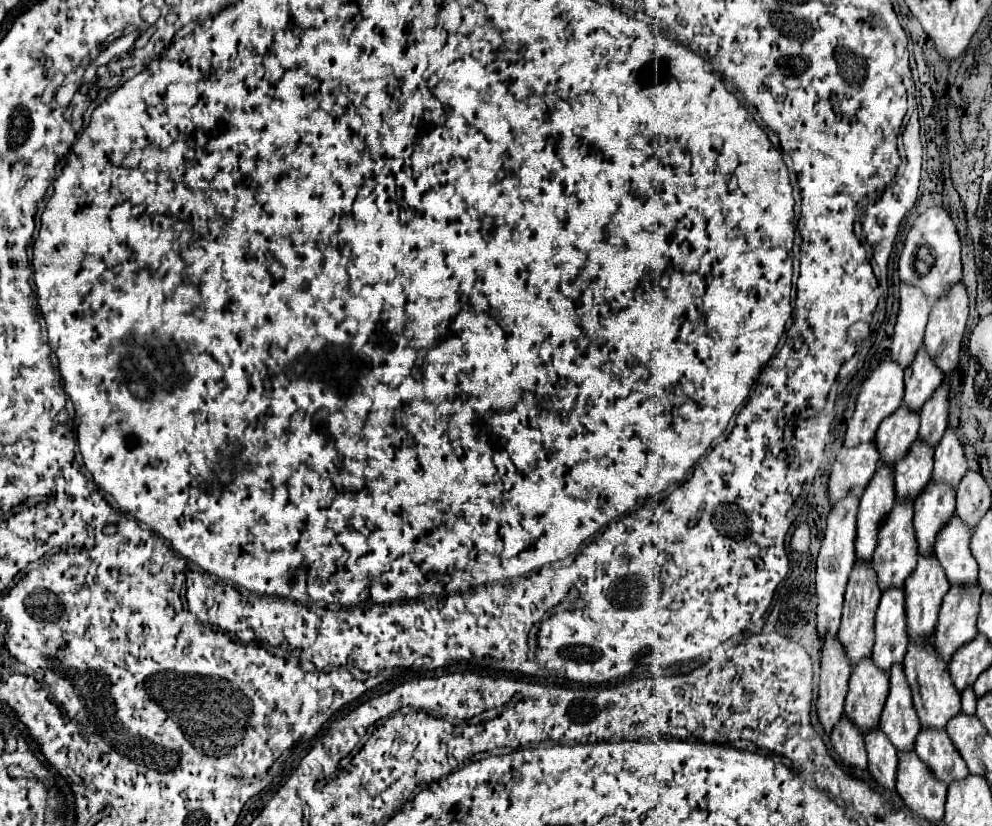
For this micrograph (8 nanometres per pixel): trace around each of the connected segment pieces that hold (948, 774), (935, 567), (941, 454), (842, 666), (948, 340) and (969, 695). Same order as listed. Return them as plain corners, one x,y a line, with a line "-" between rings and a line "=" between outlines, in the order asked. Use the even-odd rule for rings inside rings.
921,727
915,739
915,753
921,761
945,783
963,779
969,771
963,763
963,757
951,743
945,729
925,729
=
919,555
915,571
905,579
905,595
907,595
907,633
909,639
915,641
927,641
929,635
935,629
935,619
943,601
943,595
949,591
949,581
945,577
945,571
941,563
935,559
935,555
=
947,427
941,441
935,447
935,469
933,469
933,481
947,483
957,487
959,479
963,479
967,471
967,457
965,447
959,441
953,427
=
835,635
823,637
821,653
821,679
819,679
819,697
817,713
825,733
841,719
843,703
847,695
847,681
851,675
851,661
=
957,283
955,287
951,287
949,293
939,297
931,307
929,323
927,323
927,331
925,331
925,347
927,347
929,355
931,355
931,359
937,363
937,367
945,375
949,375
949,373
953,373
957,369
967,315
969,315
969,301
967,301
967,291
965,291
963,283
=
973,687
963,689
963,693
961,693
961,709
965,713
975,713
975,693
973,693

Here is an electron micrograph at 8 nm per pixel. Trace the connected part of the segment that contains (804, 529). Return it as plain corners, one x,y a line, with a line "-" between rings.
799,523
793,537
791,537
791,547
799,553
807,553
809,551
809,525
807,523

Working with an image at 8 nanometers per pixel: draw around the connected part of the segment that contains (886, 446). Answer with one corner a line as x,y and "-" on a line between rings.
901,405
899,411
883,419
875,437
881,463
893,467
893,463
897,463
899,459
903,459
903,455
907,455
907,449
917,439
919,419
921,419
919,413
907,411
905,405

